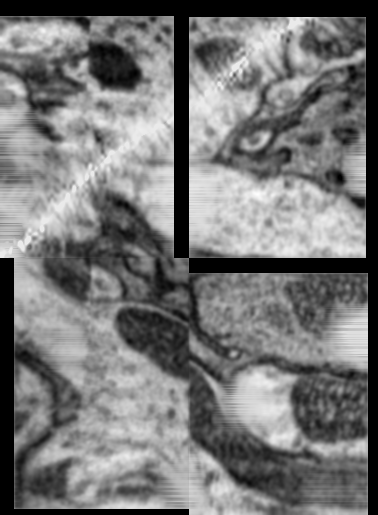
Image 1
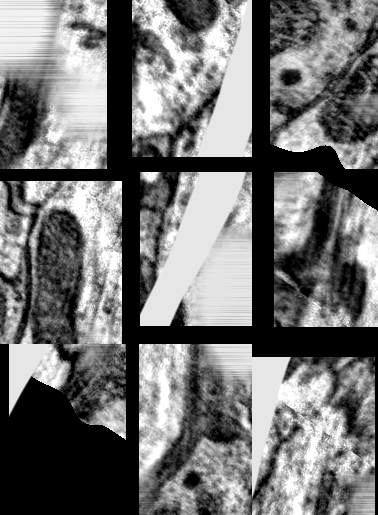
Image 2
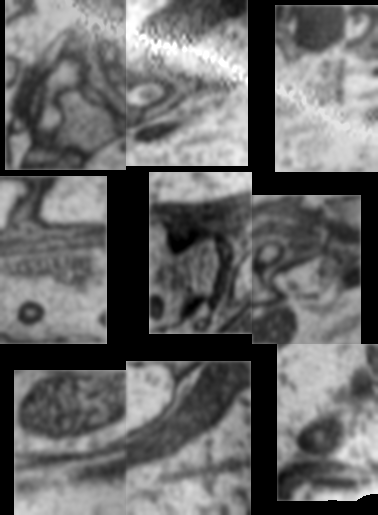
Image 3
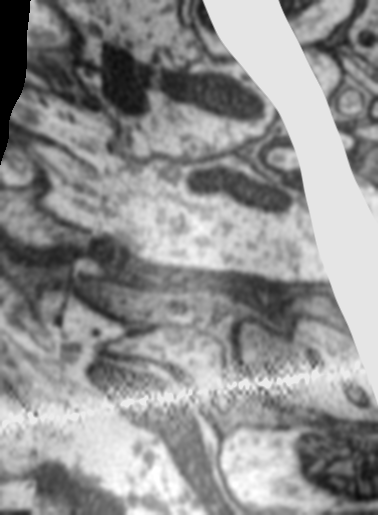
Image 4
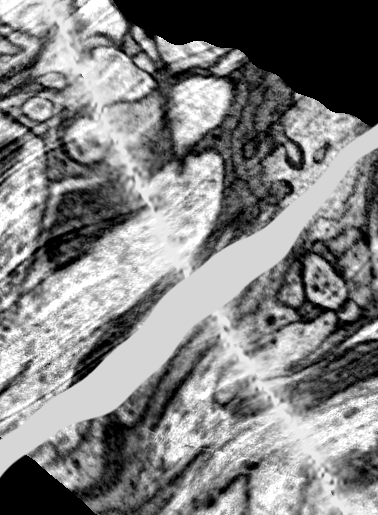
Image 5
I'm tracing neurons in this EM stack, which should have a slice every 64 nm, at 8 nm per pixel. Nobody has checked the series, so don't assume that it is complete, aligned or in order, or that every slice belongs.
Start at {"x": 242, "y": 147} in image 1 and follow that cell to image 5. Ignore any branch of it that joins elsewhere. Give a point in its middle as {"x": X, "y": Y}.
{"x": 84, "y": 141}

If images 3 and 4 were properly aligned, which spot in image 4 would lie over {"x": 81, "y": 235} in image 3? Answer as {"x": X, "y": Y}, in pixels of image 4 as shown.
{"x": 315, "y": 306}

